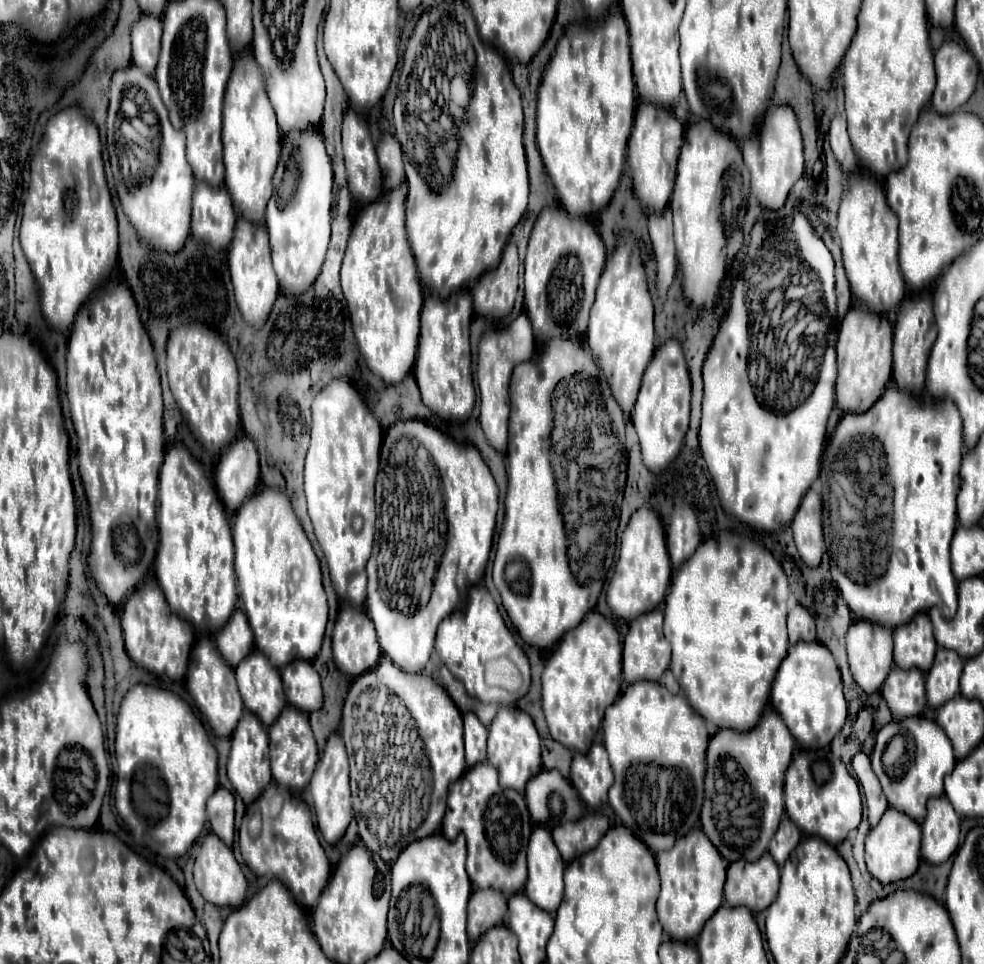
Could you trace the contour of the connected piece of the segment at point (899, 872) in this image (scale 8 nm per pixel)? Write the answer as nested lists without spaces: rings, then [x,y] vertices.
[[[887,809],[883,821],[875,829],[869,831],[865,839],[865,863],[867,871],[881,881],[883,885],[909,879],[919,867],[919,847],[921,847],[921,827],[911,821],[911,817],[903,817],[903,813],[895,813],[895,809]]]

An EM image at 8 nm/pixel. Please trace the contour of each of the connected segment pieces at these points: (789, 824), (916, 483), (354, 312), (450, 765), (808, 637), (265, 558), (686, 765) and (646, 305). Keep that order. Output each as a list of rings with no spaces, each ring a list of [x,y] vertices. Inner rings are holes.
[[[787,817],[781,821],[775,837],[771,839],[771,845],[769,845],[769,855],[773,857],[773,861],[781,867],[787,857],[791,855],[791,851],[797,847],[797,843],[801,841],[801,833],[799,829],[795,829],[795,823],[793,821],[787,821]]]
[[[891,383],[867,413],[843,415],[831,437],[831,447],[839,449],[861,439],[865,433],[877,437],[885,451],[887,479],[893,485],[893,539],[873,539],[871,553],[853,553],[853,533],[849,531],[849,523],[845,523],[831,535],[833,579],[856,619],[869,619],[871,623],[895,629],[911,621],[915,613],[941,607],[939,603],[945,603],[941,611],[943,617],[953,619],[958,608],[958,593],[951,569],[950,544],[957,526],[955,499],[959,491],[959,479],[953,477],[959,477],[963,457],[961,415],[951,401],[927,403],[925,399],[903,397]],[[839,567],[851,577],[883,577],[871,581],[871,585],[855,585]]]
[[[403,183],[399,189],[395,189],[395,193],[387,193],[379,201],[375,201],[375,205],[363,207],[361,215],[353,223],[351,241],[347,245],[347,253],[341,265],[341,289],[347,301],[349,319],[353,325],[359,353],[365,359],[371,373],[391,385],[403,381],[413,369],[419,343],[419,313],[423,307],[423,291],[419,279],[415,277],[415,261],[411,261],[411,249],[407,245],[405,235],[405,195],[407,187]]]
[[[381,657],[375,669],[363,673],[353,681],[343,707],[341,737],[351,763],[353,815],[359,825],[361,843],[367,851],[377,853],[385,863],[389,863],[395,861],[409,843],[429,837],[441,829],[447,803],[447,787],[467,770],[463,733],[461,711],[433,677],[427,677],[423,673],[403,673],[399,667],[391,665],[387,657]]]
[[[801,605],[791,607],[789,619],[787,619],[787,631],[789,631],[791,645],[795,645],[797,641],[817,641],[815,619]]]
[[[261,487],[259,493],[255,493],[255,497],[251,497],[251,501],[245,501],[239,507],[239,513],[235,513],[235,517],[233,517],[233,543],[235,543],[235,571],[237,571],[239,597],[243,601],[243,613],[247,615],[247,621],[249,621],[253,633],[255,633],[255,647],[257,647],[257,651],[261,651],[263,655],[267,655],[267,659],[271,661],[271,665],[277,667],[277,669],[285,667],[287,663],[291,663],[295,659],[305,659],[305,661],[315,659],[315,655],[321,649],[323,633],[325,633],[325,625],[327,625],[327,597],[325,597],[325,591],[323,591],[323,585],[321,585],[319,561],[317,561],[317,557],[313,553],[313,547],[311,547],[311,543],[309,543],[303,527],[299,525],[299,519],[293,513],[289,497],[285,493],[281,493],[279,489],[275,489],[275,487],[265,487],[265,489]]]
[[[637,681],[605,711],[603,745],[615,773],[609,805],[651,853],[671,849],[679,837],[699,825],[707,743],[709,731],[703,717],[687,705],[685,697],[671,695],[655,681]]]
[[[623,235],[613,255],[607,259],[603,277],[599,281],[597,299],[591,309],[587,345],[597,359],[605,381],[611,387],[613,399],[623,409],[625,417],[631,415],[641,387],[643,373],[655,351],[655,329],[653,329],[653,301],[645,281],[645,269],[637,239]]]

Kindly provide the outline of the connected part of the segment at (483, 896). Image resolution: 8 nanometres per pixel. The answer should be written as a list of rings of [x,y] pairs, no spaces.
[[[491,889],[475,891],[467,907],[469,941],[477,941],[491,927],[501,925],[505,911],[507,911],[507,897],[503,897],[503,893],[491,893]]]

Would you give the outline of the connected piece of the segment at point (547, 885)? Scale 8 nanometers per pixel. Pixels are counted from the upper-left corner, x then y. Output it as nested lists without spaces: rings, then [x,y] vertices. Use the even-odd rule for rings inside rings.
[[[537,827],[531,835],[531,845],[527,849],[527,869],[529,879],[525,885],[525,895],[533,905],[547,913],[555,913],[563,899],[563,871],[565,861],[559,857],[551,833]]]

